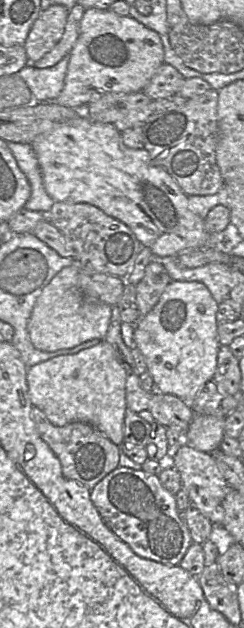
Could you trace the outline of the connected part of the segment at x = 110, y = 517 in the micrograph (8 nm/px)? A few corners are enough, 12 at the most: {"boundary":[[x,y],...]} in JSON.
{"boundary":[[118,467],[91,489],[141,557],[178,565],[193,543],[156,475]]}

